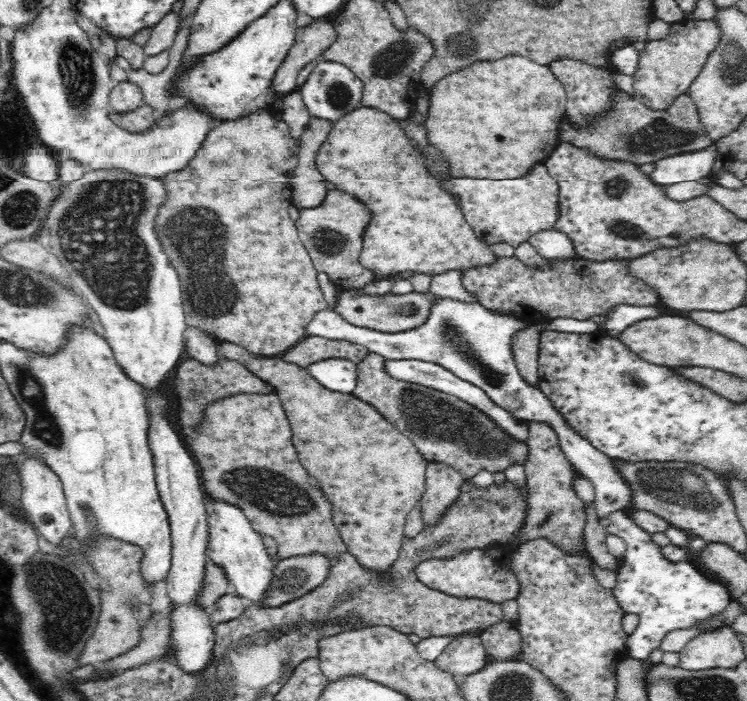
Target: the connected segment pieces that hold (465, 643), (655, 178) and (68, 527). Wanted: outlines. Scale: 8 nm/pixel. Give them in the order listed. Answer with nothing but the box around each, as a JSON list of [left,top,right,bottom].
[[435,632,489,677],[649,143,719,188],[19,456,73,546]]

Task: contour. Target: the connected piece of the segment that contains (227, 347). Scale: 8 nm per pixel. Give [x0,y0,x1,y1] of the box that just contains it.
[216,342,426,573]

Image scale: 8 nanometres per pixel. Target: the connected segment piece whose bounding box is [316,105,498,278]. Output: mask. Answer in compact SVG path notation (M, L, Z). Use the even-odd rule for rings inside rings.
M361 106L348 112L333 124L317 155L317 169L336 189L360 199L370 211L370 224L364 230L360 263L379 278L399 272L415 272L436 276L451 270L469 270L496 263L497 256L489 245L476 238L472 227L465 222L454 198L442 189L442 182L427 171L426 162L412 147L398 120L379 108Z

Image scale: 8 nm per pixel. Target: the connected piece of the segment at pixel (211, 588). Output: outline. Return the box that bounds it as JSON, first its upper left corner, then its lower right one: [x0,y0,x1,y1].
[197,564,236,614]

